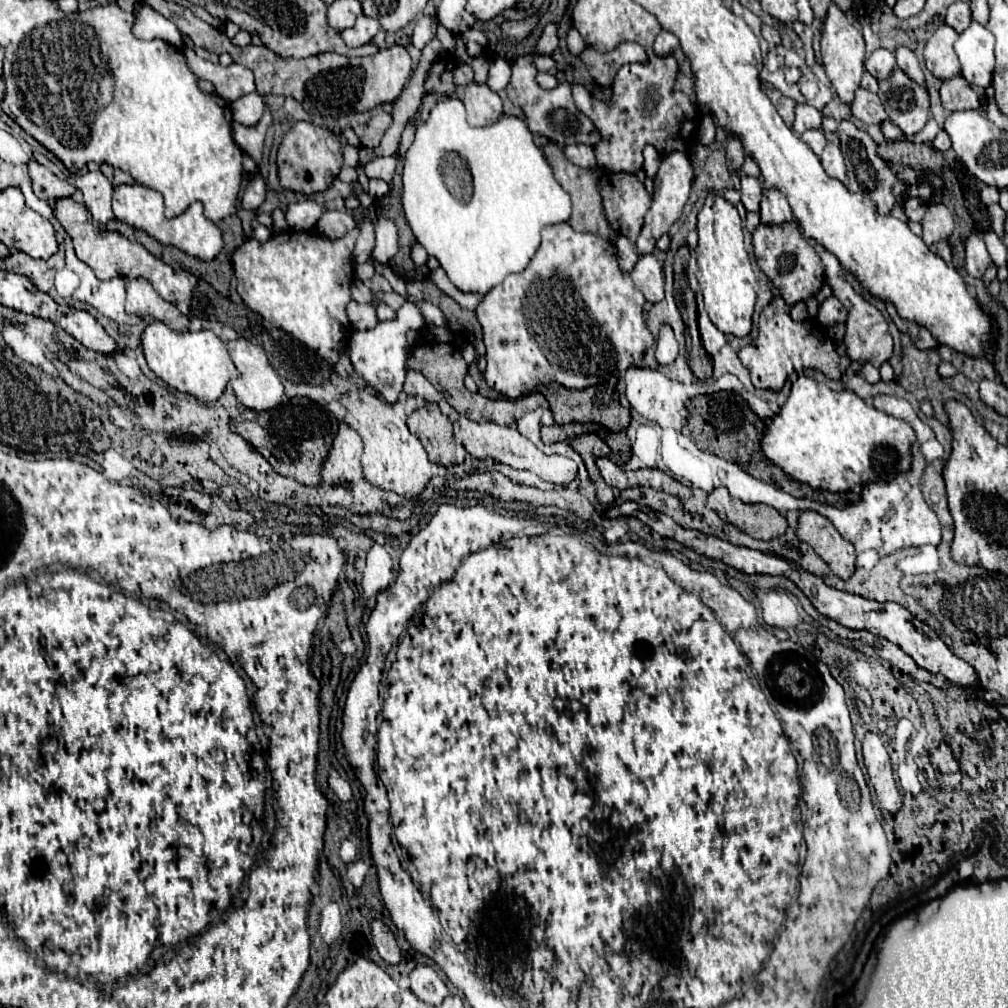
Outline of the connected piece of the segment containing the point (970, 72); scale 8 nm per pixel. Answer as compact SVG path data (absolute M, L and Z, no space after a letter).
M972 21L966 31L962 31L954 43L954 51L960 59L960 75L968 83L986 89L992 83L994 71L994 35Z

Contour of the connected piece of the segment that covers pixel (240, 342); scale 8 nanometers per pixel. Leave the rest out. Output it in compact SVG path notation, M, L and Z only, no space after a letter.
M244 337L230 341L228 343L228 353L230 353L230 357L232 357L232 361L234 361L236 369L238 369L238 377L230 381L238 401L244 407L254 409L254 411L268 411L268 409L276 407L282 401L282 397L284 397L284 387L282 387L282 383L278 379L278 373L270 365L266 353L258 345L250 343Z

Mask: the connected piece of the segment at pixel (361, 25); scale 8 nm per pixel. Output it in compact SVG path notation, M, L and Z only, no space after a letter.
M360 15L356 19L356 25L342 31L342 39L348 47L362 47L374 39L374 35L380 31L380 23L368 15Z

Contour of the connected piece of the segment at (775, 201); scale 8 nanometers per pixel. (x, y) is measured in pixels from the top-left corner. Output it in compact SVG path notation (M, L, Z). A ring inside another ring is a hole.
M776 187L764 189L760 215L762 215L762 223L770 223L770 225L784 223L784 221L794 221L788 199L784 199L784 195L780 195L780 191L776 191Z

